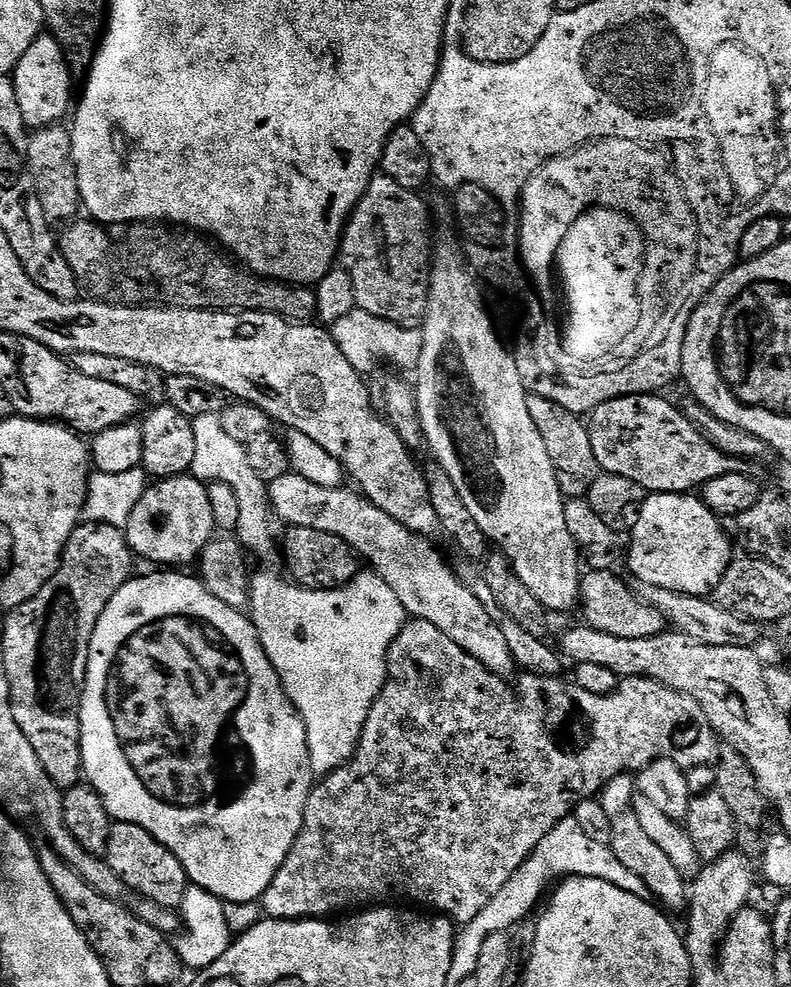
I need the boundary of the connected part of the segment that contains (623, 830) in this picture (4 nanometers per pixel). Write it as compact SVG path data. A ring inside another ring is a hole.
M628 774L614 777L602 789L602 803L606 814L610 818L610 830L612 831L611 846L614 854L618 854L618 859L629 867L630 870L634 870L634 874L638 874L638 878L642 878L642 882L646 882L649 893L665 909L683 909L688 903L688 884L686 883L685 876L678 872L669 855L642 828L639 818L635 814L635 806L633 804L633 800L637 795L637 781Z

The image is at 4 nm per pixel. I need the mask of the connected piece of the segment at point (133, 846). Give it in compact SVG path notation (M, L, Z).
M125 820L113 823L106 849L106 859L115 870L121 881L128 883L141 895L155 900L158 904L167 905L168 899L179 898L190 886L188 872L178 857L165 844L158 842L154 834L150 834L142 826L131 824Z

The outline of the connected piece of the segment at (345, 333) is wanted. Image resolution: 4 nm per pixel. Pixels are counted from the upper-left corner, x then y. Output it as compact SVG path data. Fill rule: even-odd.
M354 307L345 317L338 318L330 331L338 350L346 354L346 362L350 362L350 366L361 374L374 371L383 360L414 370L422 358L424 334L420 328L403 328L394 322L386 322L386 318L374 318L374 314L366 314L358 307Z

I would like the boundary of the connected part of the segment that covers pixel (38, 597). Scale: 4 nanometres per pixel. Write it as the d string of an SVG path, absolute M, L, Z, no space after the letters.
M81 522L70 534L68 544L64 547L64 555L60 558L59 568L42 586L42 590L38 590L38 594L34 594L34 598L22 602L22 606L11 609L7 613L8 621L4 624L4 652L2 652L2 658L6 662L6 678L10 682L10 698L12 699L14 716L18 718L18 722L26 736L30 738L46 772L64 790L73 788L75 784L81 783L82 780L84 759L82 758L82 746L80 745L80 700L84 696L84 679L88 673L88 651L90 650L92 635L98 626L98 618L102 618L102 610L106 610L110 598L114 598L114 594L118 594L120 587L133 575L132 560L134 561L132 547L128 545L128 537L121 529L110 524Z

